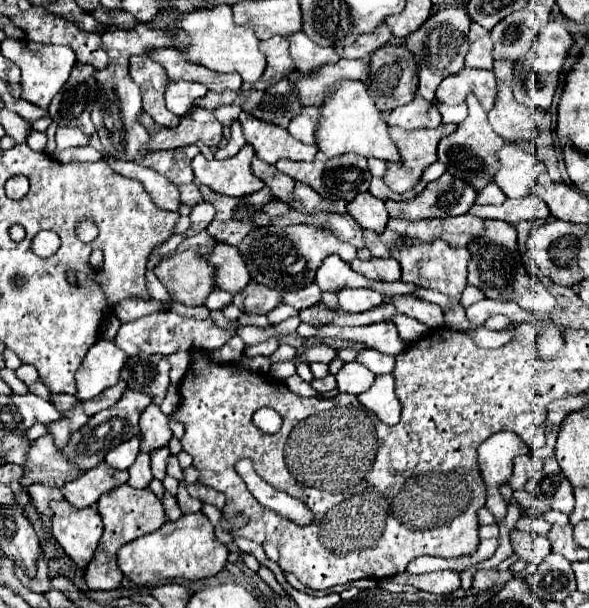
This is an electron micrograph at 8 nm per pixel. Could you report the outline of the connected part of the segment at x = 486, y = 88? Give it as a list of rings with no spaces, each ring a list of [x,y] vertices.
[[[463,68],[459,74],[445,78],[439,84],[437,100],[443,104],[459,104],[465,102],[469,94],[475,94],[485,110],[495,106],[495,74],[491,70],[473,70]]]

